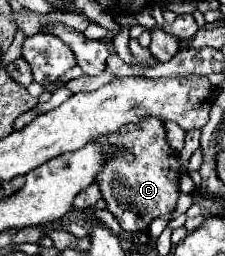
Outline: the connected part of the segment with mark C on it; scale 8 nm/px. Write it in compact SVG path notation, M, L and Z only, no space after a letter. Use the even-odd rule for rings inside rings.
M144 119L122 127L122 131L108 135L108 143L122 147L124 151L106 163L104 171L96 177L102 197L108 209L120 221L124 231L138 233L146 229L156 217L172 213L178 203L178 157L166 143L166 129L160 119ZM128 161L128 163L124 163Z

